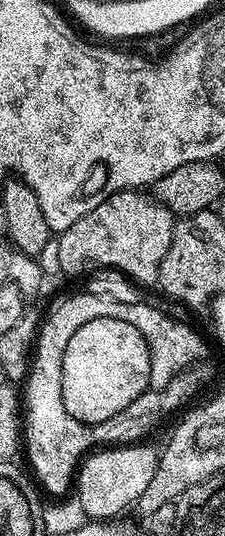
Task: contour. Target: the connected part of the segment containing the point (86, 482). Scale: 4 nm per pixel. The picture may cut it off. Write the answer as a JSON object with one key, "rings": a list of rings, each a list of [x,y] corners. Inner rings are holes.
{"rings":[[[136,443],[122,447],[103,447],[92,452],[77,470],[74,496],[79,497],[88,519],[115,519],[122,509],[136,504],[143,496],[145,487],[153,479],[159,465],[160,454],[150,449],[150,444]]]}

